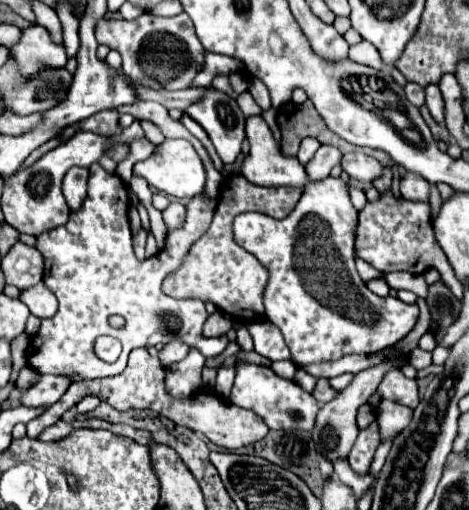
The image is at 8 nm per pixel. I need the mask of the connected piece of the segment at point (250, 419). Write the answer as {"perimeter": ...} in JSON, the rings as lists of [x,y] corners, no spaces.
{"perimeter":[[[144,347],[134,349],[130,353],[126,369],[120,375],[82,381],[82,383],[72,383],[58,403],[54,403],[40,417],[36,417],[34,421],[28,423],[28,437],[36,439],[46,427],[54,425],[70,407],[80,403],[80,399],[84,395],[96,395],[96,397],[100,397],[100,401],[106,401],[108,405],[112,405],[118,411],[126,411],[126,409],[150,409],[150,411],[156,411],[162,417],[168,417],[170,421],[174,421],[178,425],[184,425],[184,427],[188,427],[192,431],[200,431],[214,445],[224,447],[224,449],[240,449],[240,447],[252,445],[252,443],[260,441],[270,431],[268,425],[256,413],[246,411],[242,407],[236,407],[232,403],[226,403],[214,389],[202,387],[190,397],[172,397],[166,391],[164,379],[166,379],[166,369],[160,363],[160,359],[152,357]]]}

